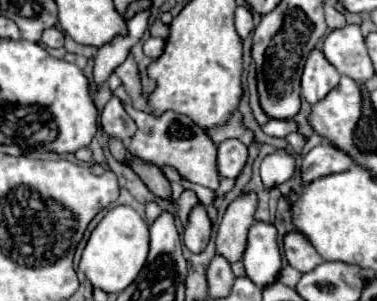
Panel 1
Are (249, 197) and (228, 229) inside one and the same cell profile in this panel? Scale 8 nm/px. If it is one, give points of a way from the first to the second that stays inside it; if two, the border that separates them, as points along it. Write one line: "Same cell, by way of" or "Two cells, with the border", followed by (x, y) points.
Same cell, by way of (238, 213)

